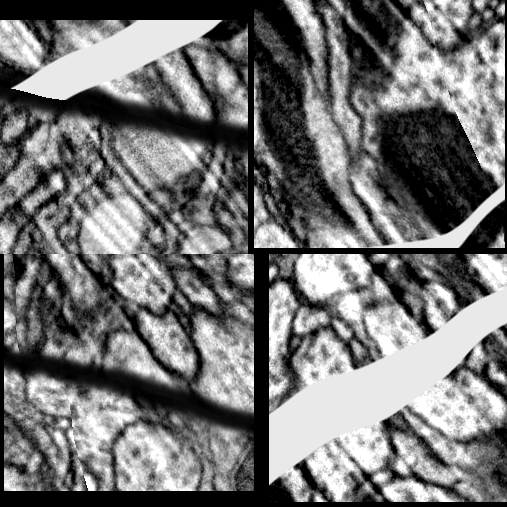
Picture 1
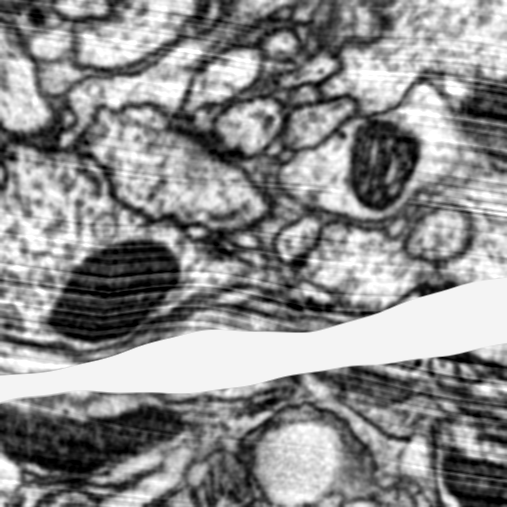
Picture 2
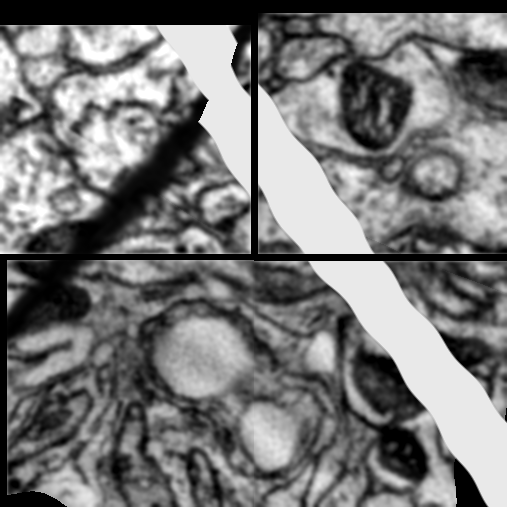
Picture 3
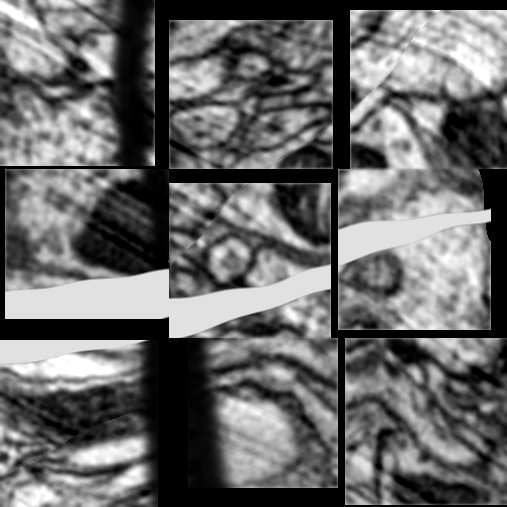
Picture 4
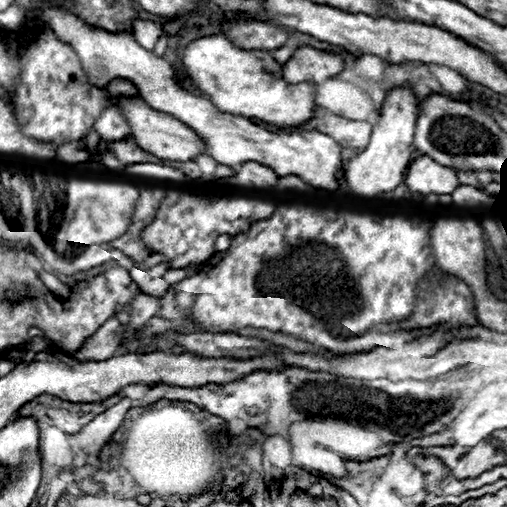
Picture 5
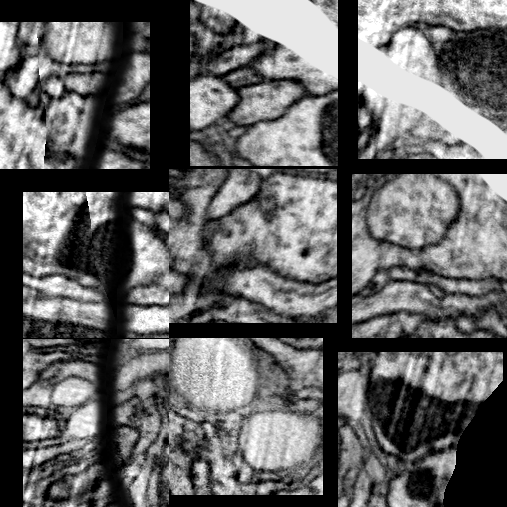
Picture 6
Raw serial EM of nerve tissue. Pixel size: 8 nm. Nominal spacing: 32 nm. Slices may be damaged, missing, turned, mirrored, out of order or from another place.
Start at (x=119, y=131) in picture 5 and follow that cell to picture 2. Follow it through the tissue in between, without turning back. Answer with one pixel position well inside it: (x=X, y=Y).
(x=281, y=45)

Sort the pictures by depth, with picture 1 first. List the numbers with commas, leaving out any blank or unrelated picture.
1, 6, 2, 3, 4, 5

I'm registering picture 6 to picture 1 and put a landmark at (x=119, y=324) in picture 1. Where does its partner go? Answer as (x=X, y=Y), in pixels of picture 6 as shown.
(x=230, y=140)

